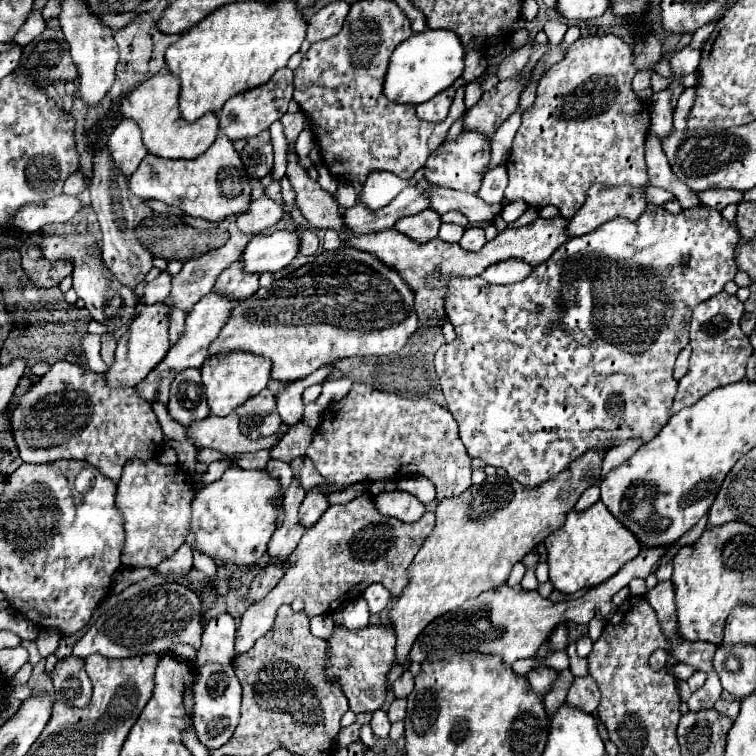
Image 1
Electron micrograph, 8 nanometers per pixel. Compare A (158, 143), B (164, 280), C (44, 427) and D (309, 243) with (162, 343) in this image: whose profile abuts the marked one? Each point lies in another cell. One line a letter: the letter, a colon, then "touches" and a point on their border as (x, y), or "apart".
A: apart
B: touches (156, 302)
C: touches (115, 387)
D: apart

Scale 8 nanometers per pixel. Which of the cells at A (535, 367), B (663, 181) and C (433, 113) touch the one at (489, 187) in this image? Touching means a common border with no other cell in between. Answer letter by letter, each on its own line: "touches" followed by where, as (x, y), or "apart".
A: apart
B: apart
C: apart

